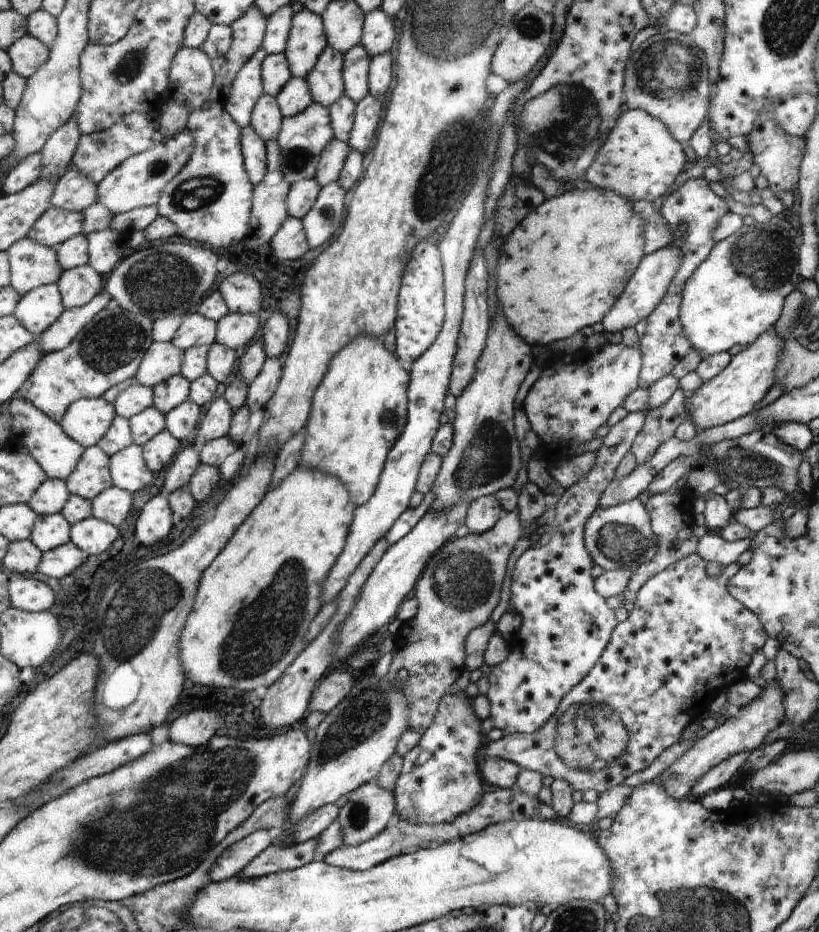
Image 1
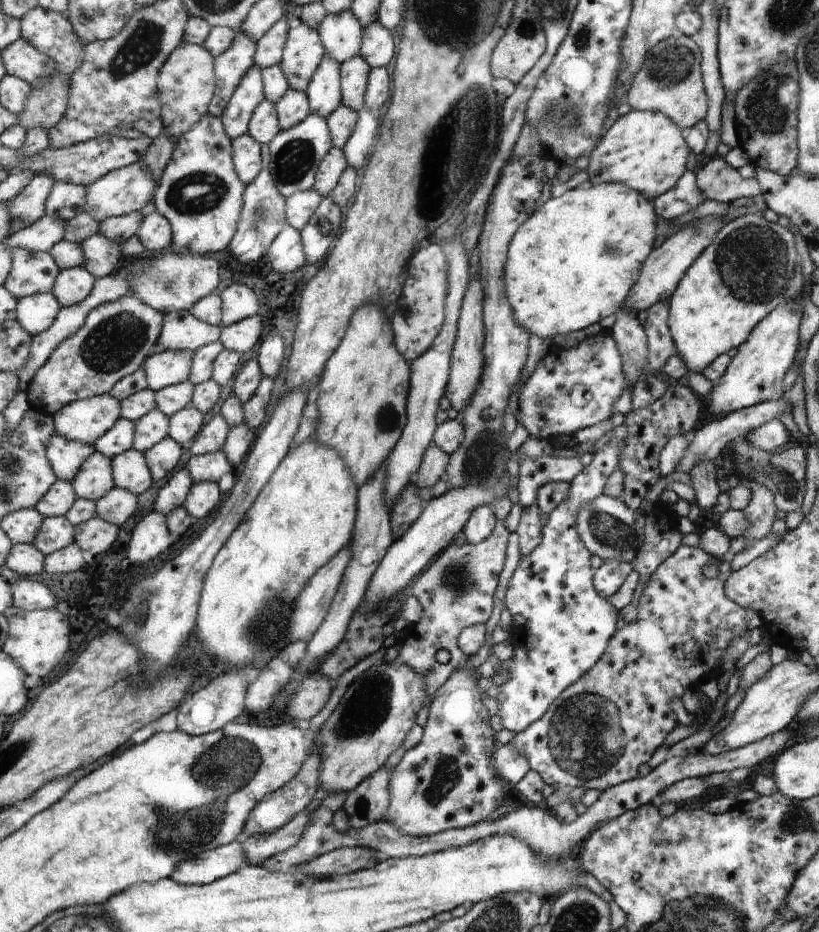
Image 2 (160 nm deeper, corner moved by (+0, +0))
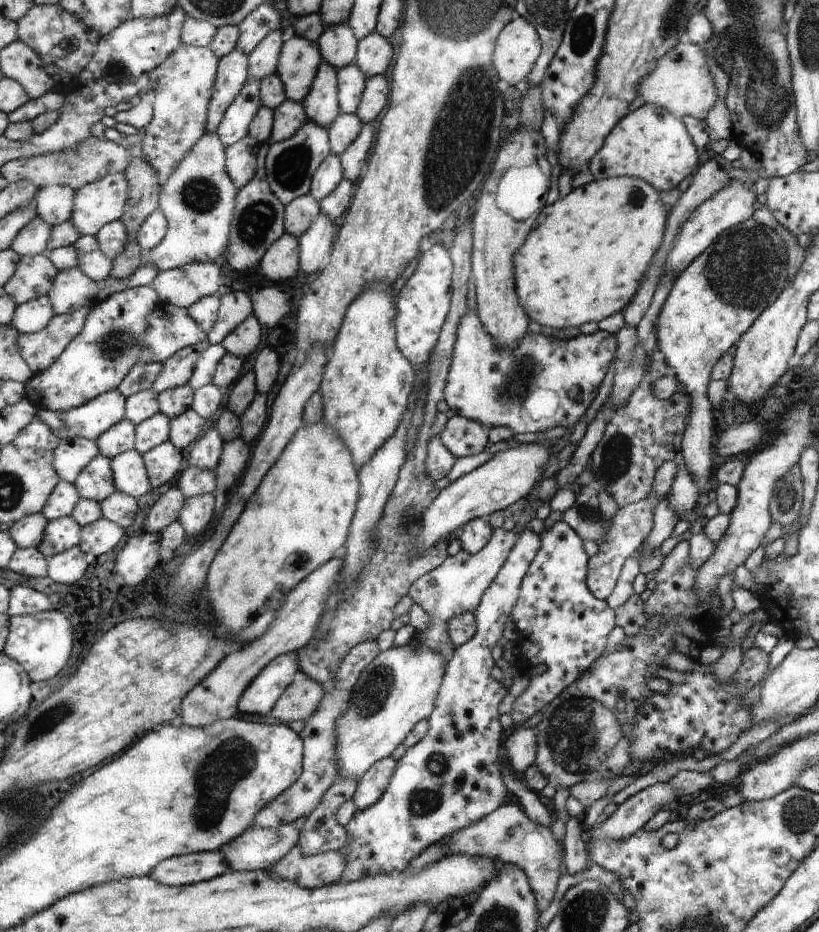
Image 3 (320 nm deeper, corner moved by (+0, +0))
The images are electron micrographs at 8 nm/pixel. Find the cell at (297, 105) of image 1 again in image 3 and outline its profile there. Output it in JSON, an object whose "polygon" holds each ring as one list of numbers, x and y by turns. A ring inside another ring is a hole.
{"polygon":[[287,100,282,102,274,110,276,116,273,124,273,134,269,142,283,142,288,138,294,137,298,130,308,121,308,116,305,115,305,108,300,102,294,100]]}

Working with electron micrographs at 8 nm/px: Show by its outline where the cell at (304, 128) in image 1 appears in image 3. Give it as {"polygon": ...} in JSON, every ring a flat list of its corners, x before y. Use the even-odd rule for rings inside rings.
{"polygon":[[307,121,301,130,283,142,270,145,268,155,265,158,266,181,274,196,280,202,288,205,299,197,309,195,312,190,314,174,324,164,324,161,332,153,332,144,329,140,329,131,317,123]]}

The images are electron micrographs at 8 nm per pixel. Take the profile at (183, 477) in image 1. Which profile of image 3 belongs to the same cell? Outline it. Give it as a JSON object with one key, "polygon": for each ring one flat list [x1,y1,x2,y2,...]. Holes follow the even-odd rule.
{"polygon":[[172,486,164,492,150,508,150,514,145,520,145,528,159,534,169,527,172,522,178,521,182,508,185,506,185,495,178,486]]}

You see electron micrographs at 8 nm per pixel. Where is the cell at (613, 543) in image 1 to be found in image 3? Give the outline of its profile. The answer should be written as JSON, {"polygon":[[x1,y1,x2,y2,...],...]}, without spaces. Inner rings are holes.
{"polygon":[[577,487,576,494,576,502,564,512,562,520,581,538,596,543,606,542,606,530,612,520,601,518,601,503,598,502,596,487]]}

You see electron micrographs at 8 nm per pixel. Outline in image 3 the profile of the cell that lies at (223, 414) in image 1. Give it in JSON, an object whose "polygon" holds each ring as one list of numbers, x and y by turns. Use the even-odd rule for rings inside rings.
{"polygon":[[217,427,210,428,209,433,193,443,190,448,189,466,208,468,215,470,221,463,221,455,224,453,225,440]]}

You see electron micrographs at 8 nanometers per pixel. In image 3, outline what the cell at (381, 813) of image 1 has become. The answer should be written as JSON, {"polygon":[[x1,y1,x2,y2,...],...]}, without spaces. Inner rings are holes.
{"polygon":[[384,758,359,778,356,793,352,799,358,812,369,809,385,796,395,769,397,769,397,762,392,758]]}

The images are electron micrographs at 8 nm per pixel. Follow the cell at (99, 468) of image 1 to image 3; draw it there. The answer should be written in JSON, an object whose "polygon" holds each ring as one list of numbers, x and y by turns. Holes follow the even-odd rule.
{"polygon":[[98,456,90,462,88,469,81,475,76,484,81,497,98,502,105,502,118,491,116,486,113,460,106,456]]}

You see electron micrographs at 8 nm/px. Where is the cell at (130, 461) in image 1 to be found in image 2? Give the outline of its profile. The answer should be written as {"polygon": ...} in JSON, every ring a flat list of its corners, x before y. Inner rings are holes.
{"polygon":[[134,448,113,459,117,487,142,494,152,486,152,471,146,466,145,453]]}

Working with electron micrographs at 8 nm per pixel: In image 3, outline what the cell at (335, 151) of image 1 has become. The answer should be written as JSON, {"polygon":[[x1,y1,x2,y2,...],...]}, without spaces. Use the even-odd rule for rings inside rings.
{"polygon":[[331,153,324,164,314,174,312,190,313,198,318,202,325,200,345,179,345,170,341,164,341,156]]}

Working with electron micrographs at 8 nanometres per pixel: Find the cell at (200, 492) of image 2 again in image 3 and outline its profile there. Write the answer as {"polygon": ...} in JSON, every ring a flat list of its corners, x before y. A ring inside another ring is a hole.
{"polygon":[[200,494,191,498,185,498,185,506,178,518,187,535,197,535,210,520,214,510,214,494]]}

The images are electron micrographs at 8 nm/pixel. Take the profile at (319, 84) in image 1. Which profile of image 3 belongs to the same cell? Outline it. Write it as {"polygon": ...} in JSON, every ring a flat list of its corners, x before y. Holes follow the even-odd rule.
{"polygon":[[323,61,316,72,311,92,302,103,308,120,328,129,342,114,337,70]]}

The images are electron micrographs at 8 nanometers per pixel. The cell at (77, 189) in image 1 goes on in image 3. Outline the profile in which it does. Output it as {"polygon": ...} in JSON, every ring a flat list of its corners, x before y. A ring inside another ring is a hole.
{"polygon":[[50,186,39,190,38,213,42,219,58,226,72,221,76,210,78,190,72,186]]}

